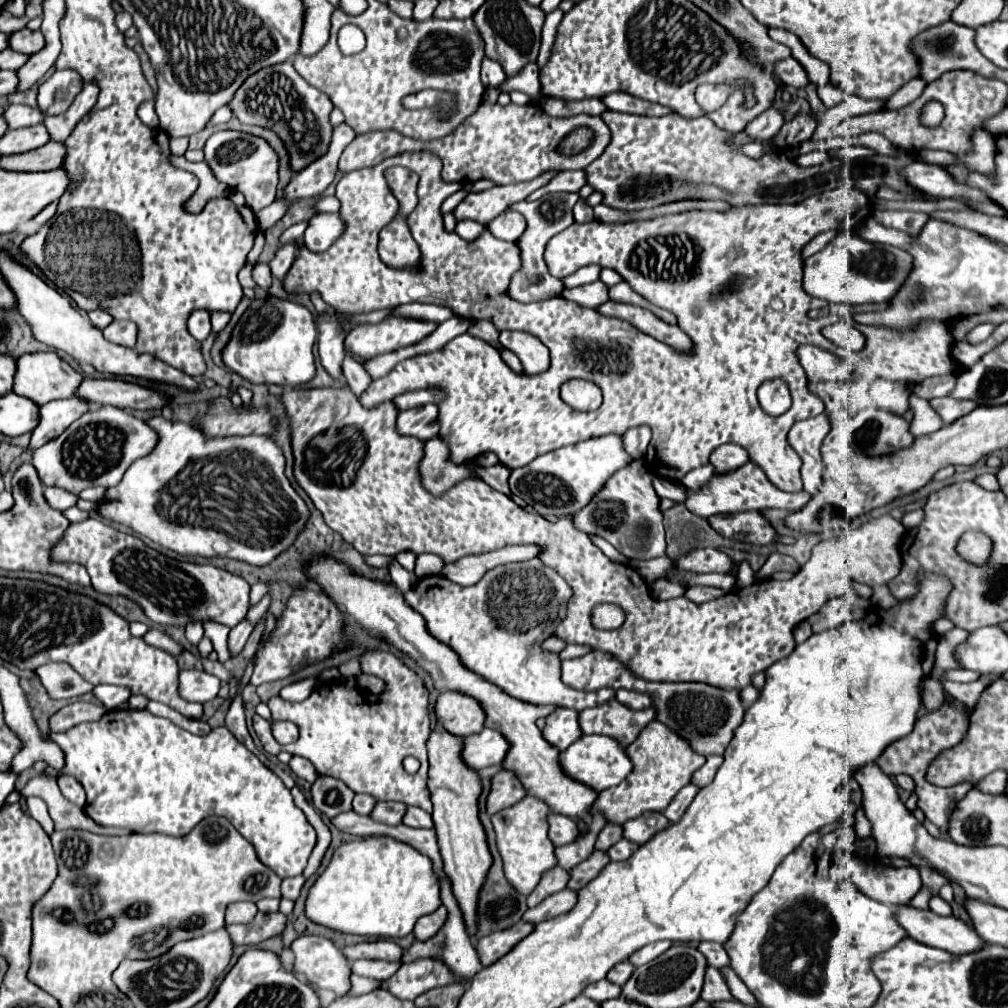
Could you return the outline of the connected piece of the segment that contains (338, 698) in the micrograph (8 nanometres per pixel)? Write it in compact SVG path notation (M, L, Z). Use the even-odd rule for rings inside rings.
M364 651L360 667L364 673L372 673L386 683L380 695L362 693L340 681L318 685L302 703L272 697L268 701L272 719L268 721L254 715L254 731L264 751L270 755L278 755L280 751L300 755L316 767L318 775L342 779L354 793L370 793L378 801L402 801L432 813L432 801L426 787L428 755L424 745L426 735L430 733L430 693L424 687L424 681L388 651ZM276 721L292 721L298 727L298 739L290 745L280 745L272 737L272 723ZM408 755L420 761L416 775L406 773L402 767L402 761Z

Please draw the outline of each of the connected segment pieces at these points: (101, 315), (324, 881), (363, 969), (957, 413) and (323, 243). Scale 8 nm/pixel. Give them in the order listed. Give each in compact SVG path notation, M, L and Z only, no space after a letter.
M90 311L90 313L88 313L88 317L90 317L92 325L94 325L94 327L98 327L98 329L104 329L106 325L110 325L110 323L112 323L112 317L110 317L106 311Z
M366 837L358 841L344 843L332 855L326 871L312 885L306 899L306 915L314 923L326 925L330 929L368 937L406 937L418 917L436 911L442 905L440 899L440 877L434 871L432 859L416 851L414 847L400 843L392 837Z
M358 959L352 963L352 973L384 981L398 971L402 961L382 961L382 959Z
M952 397L932 399L930 405L932 405L932 409L942 417L944 425L954 423L956 419L964 417L966 413L970 413L970 411L974 409L974 403L970 403L970 401L958 401L958 399L952 399Z
M316 213L304 233L304 243L310 251L322 253L334 243L334 239L338 239L338 235L342 235L342 219L338 219L336 213Z

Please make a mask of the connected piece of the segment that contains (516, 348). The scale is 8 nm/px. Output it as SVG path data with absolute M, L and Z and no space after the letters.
M500 331L500 341L518 355L526 375L538 375L550 367L548 349L534 335L524 331Z

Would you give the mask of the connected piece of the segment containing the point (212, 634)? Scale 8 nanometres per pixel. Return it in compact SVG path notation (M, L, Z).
M204 621L204 637L210 637L210 641L214 643L214 651L218 653L218 661L224 663L230 659L230 649L228 649L228 634L230 628L226 625L220 625L216 621Z

